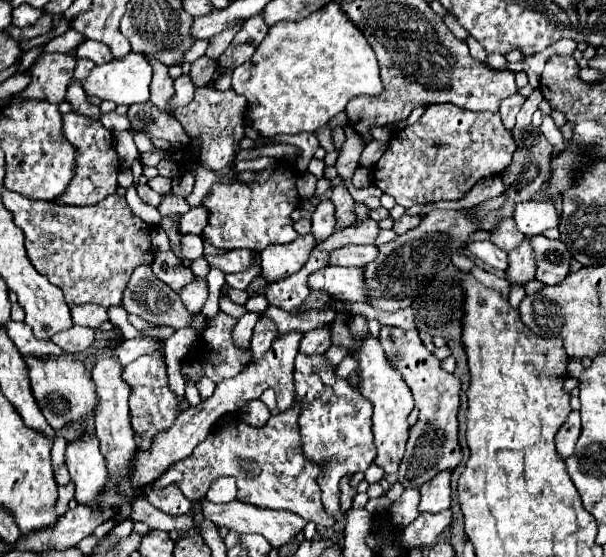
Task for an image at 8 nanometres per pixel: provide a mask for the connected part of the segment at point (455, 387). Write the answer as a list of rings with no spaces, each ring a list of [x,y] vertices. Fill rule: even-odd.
[[[383,326],[379,332],[379,342],[385,350],[391,366],[403,376],[413,398],[415,408],[419,410],[417,422],[409,430],[409,442],[405,456],[399,466],[399,482],[405,488],[421,486],[431,480],[441,470],[453,470],[463,458],[459,436],[457,436],[457,412],[461,404],[461,380],[455,374],[449,374],[441,368],[441,360],[437,360],[421,342],[417,330],[401,330],[393,326]]]

